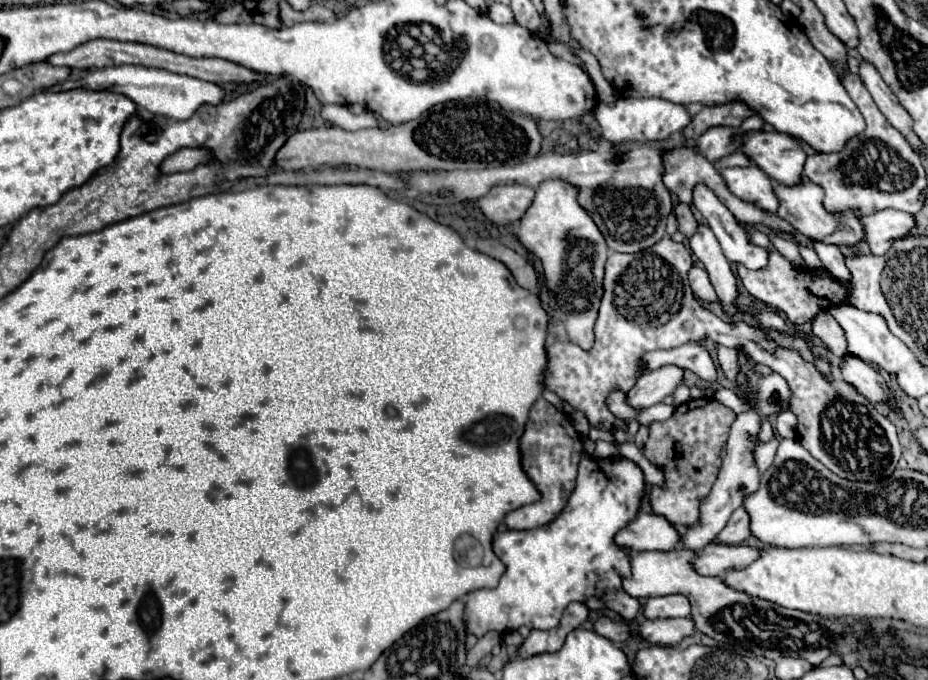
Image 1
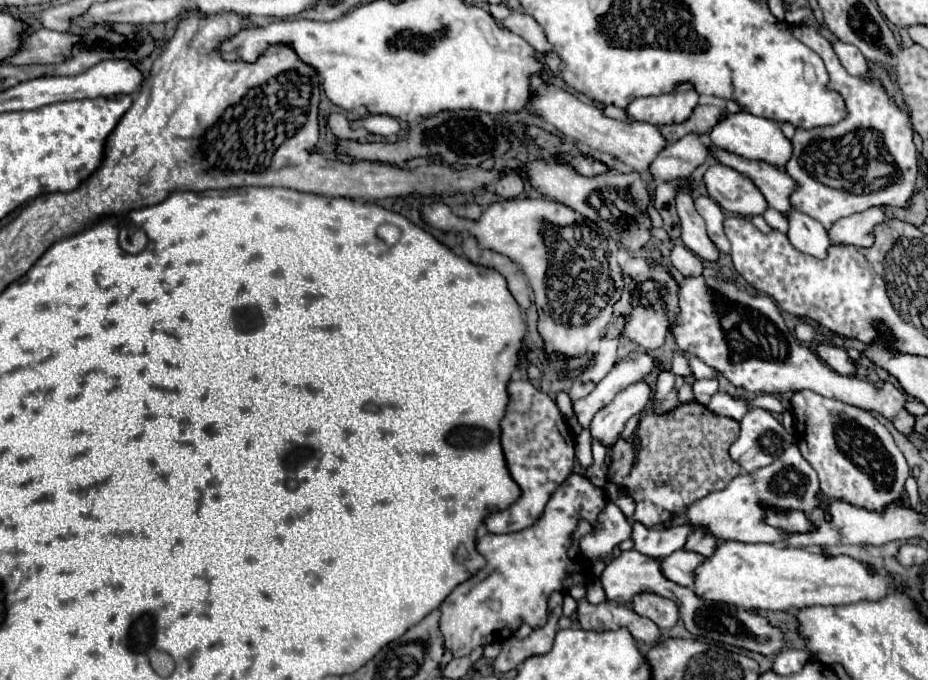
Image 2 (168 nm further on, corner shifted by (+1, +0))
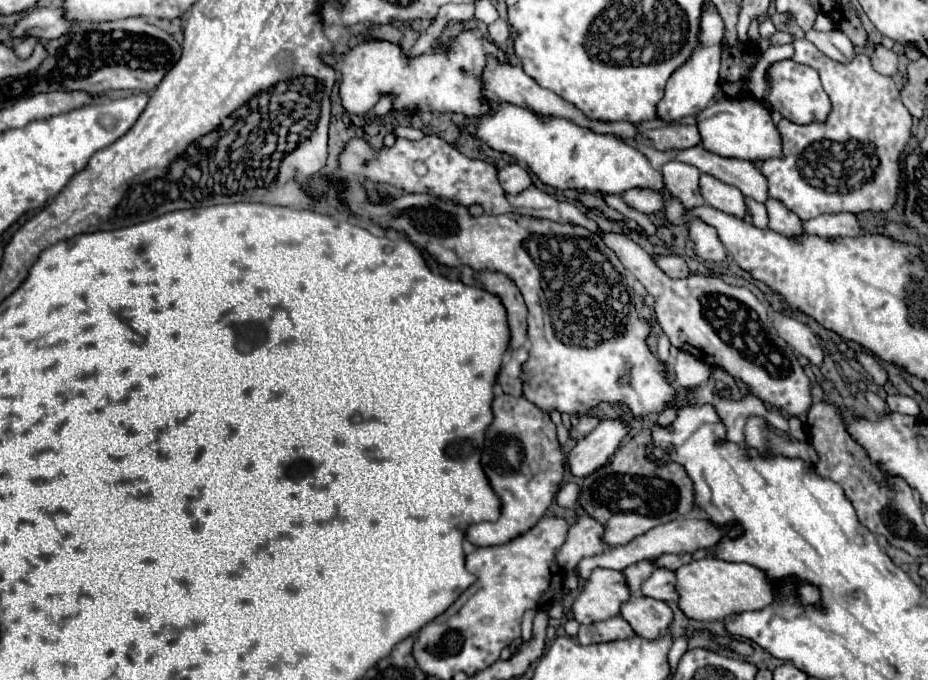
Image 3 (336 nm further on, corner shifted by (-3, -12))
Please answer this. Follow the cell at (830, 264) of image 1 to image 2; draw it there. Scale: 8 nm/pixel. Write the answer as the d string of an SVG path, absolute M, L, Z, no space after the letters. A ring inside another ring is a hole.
M792 210L788 224L790 224L788 240L792 242L792 246L796 246L800 252L810 254L820 260L824 260L824 256L828 256L828 246L830 246L828 232L818 220L812 220L810 216L806 216L798 210Z

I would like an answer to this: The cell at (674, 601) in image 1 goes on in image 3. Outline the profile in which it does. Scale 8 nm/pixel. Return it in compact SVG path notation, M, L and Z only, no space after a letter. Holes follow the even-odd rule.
M632 594L620 608L620 616L642 638L658 638L672 622L672 610L666 602Z

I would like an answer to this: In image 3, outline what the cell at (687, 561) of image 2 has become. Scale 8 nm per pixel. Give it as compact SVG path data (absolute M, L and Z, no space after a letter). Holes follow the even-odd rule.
M656 568L652 572L652 576L648 580L644 580L640 592L648 598L654 598L654 600L662 600L662 602L670 602L670 600L678 600L678 594L676 594L676 588L674 588L674 582L676 582L676 576L674 572L670 570L664 570L664 568Z

